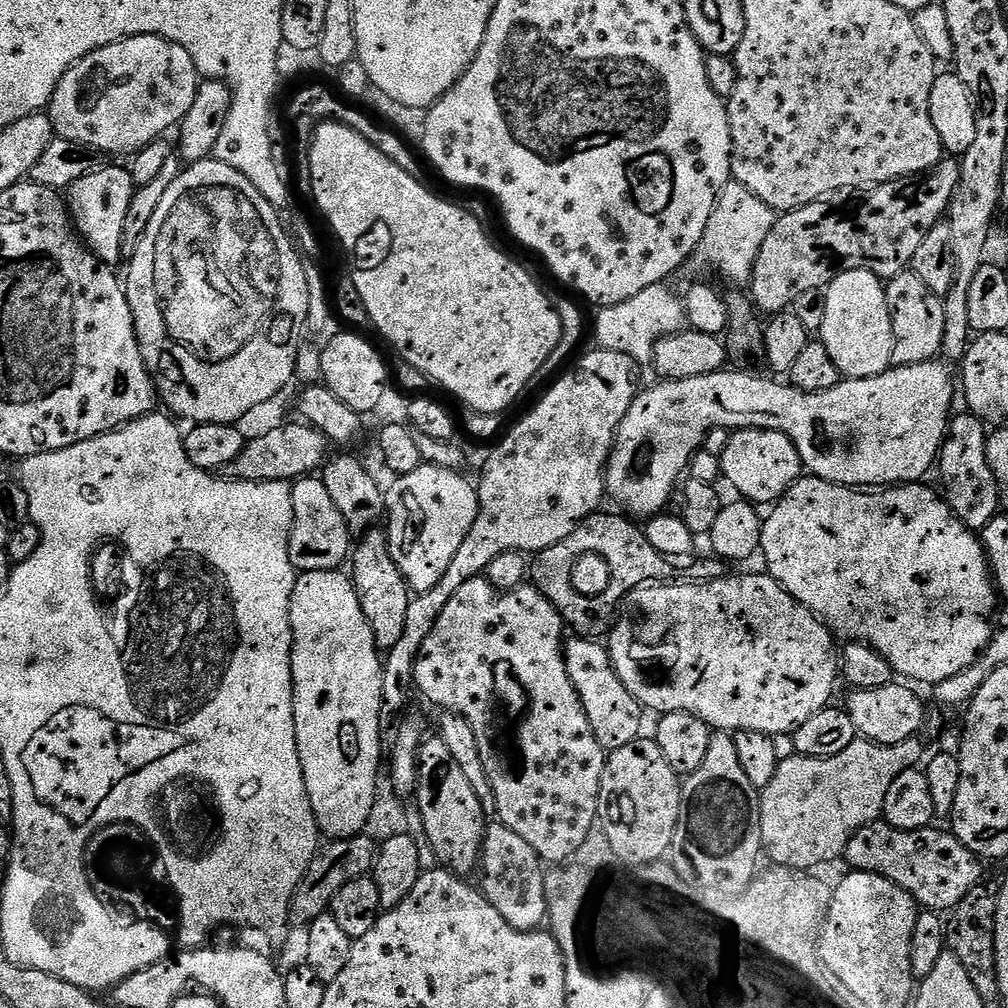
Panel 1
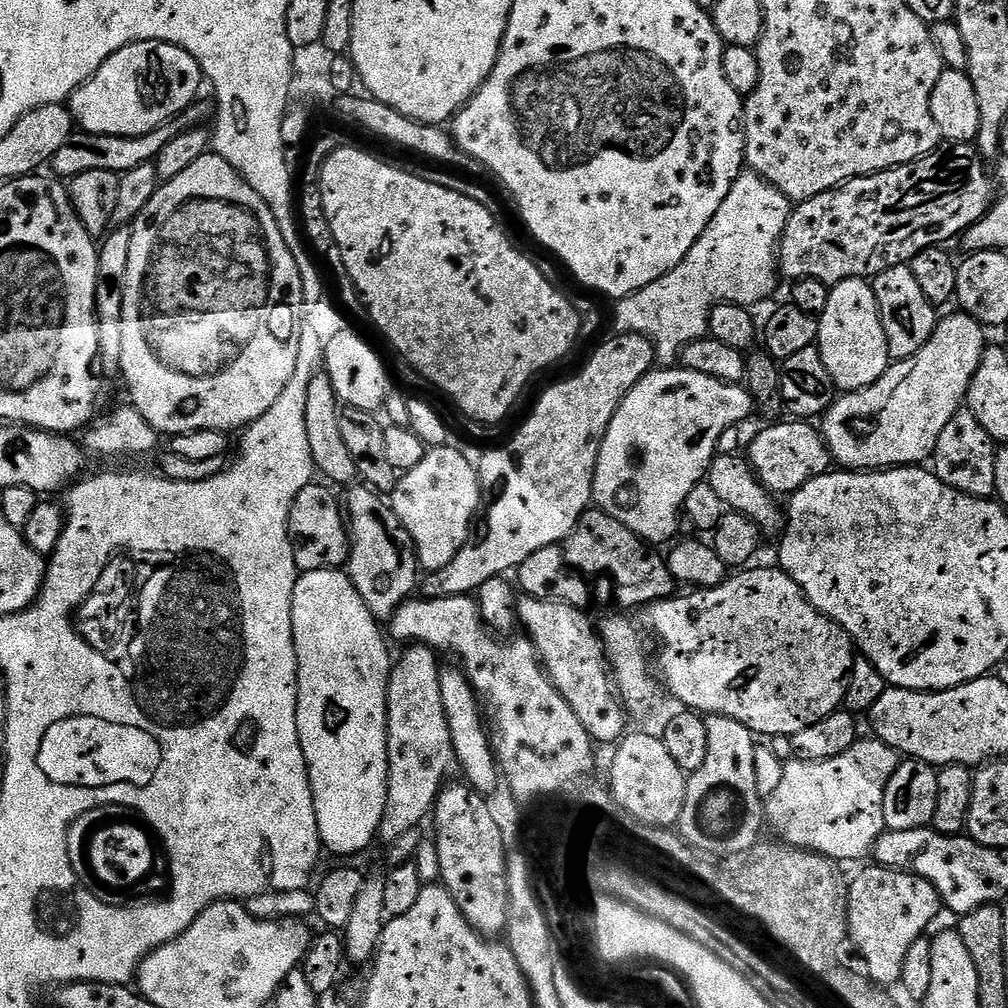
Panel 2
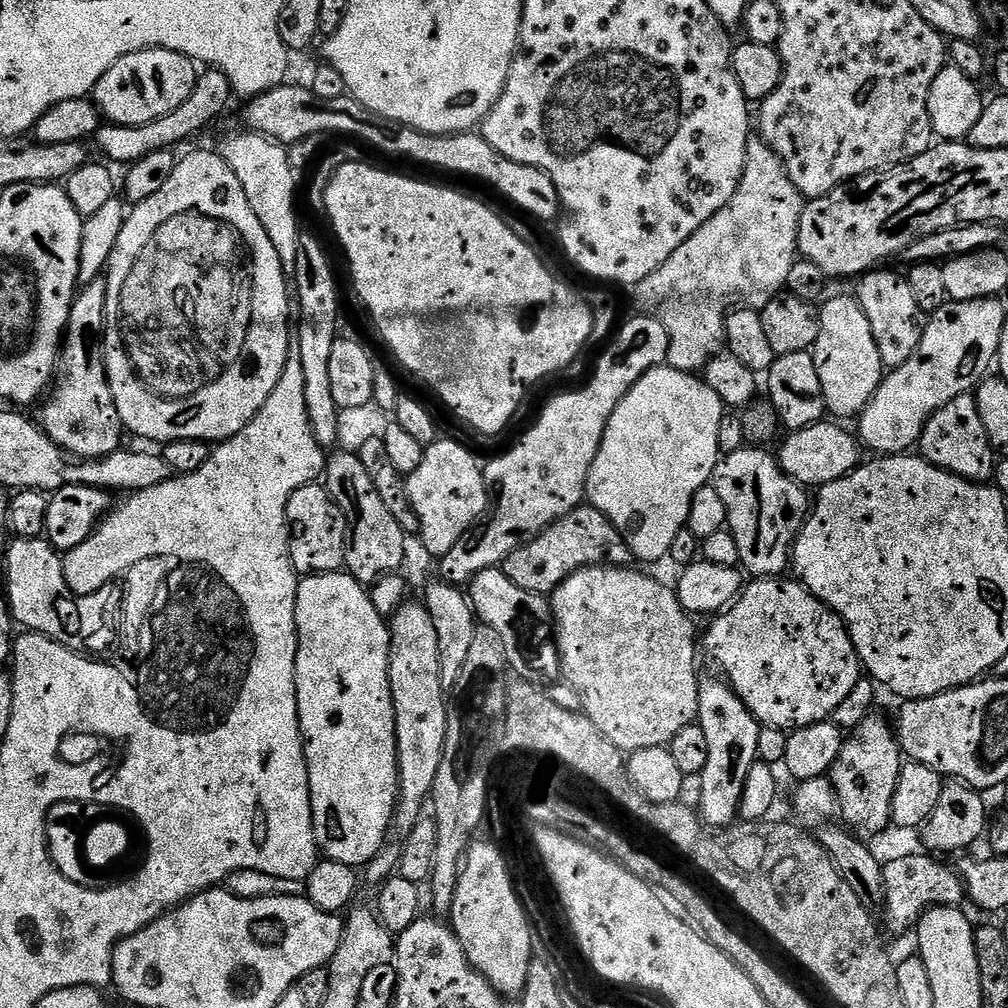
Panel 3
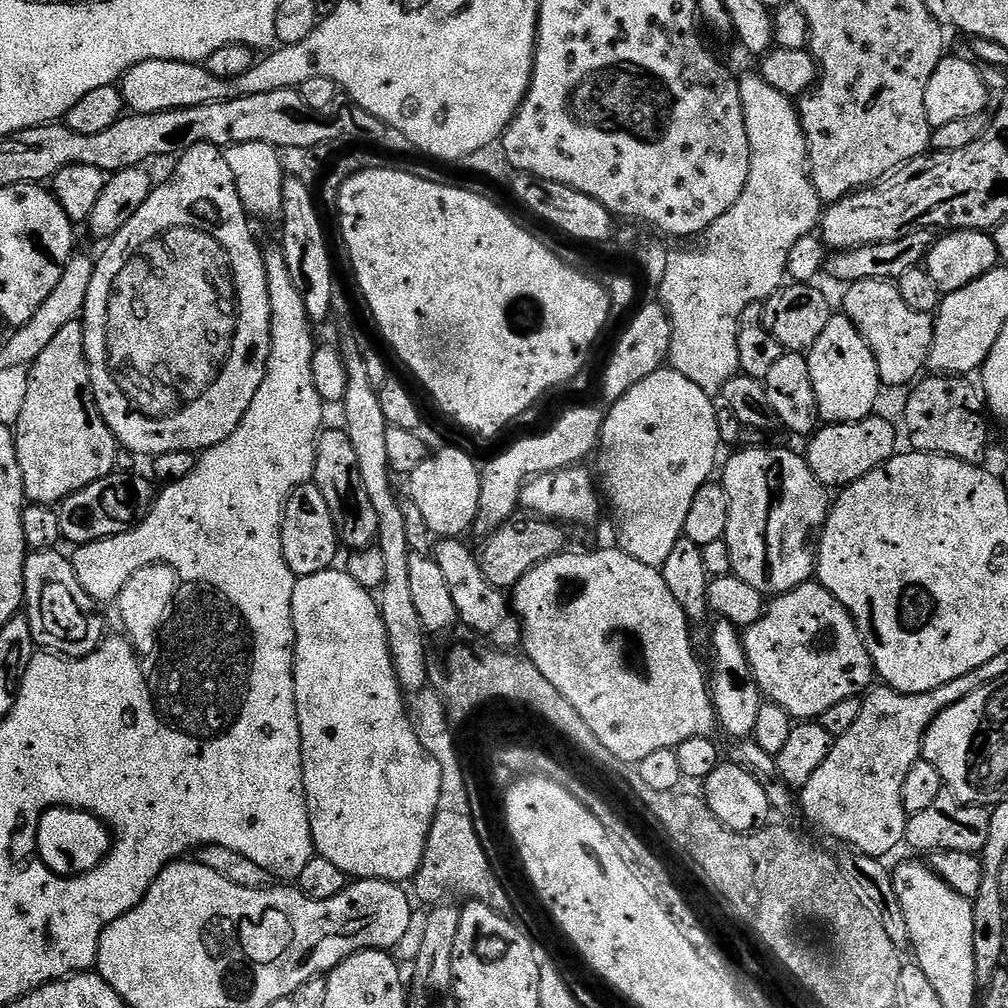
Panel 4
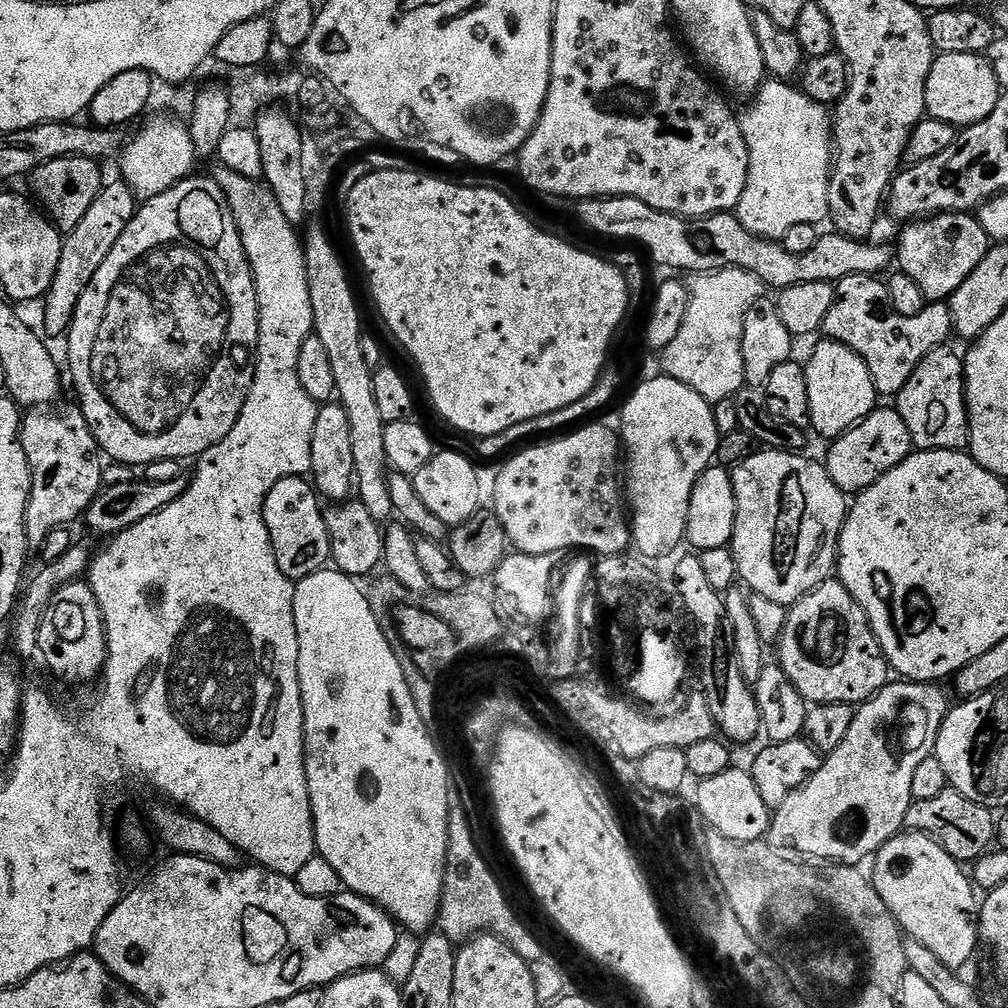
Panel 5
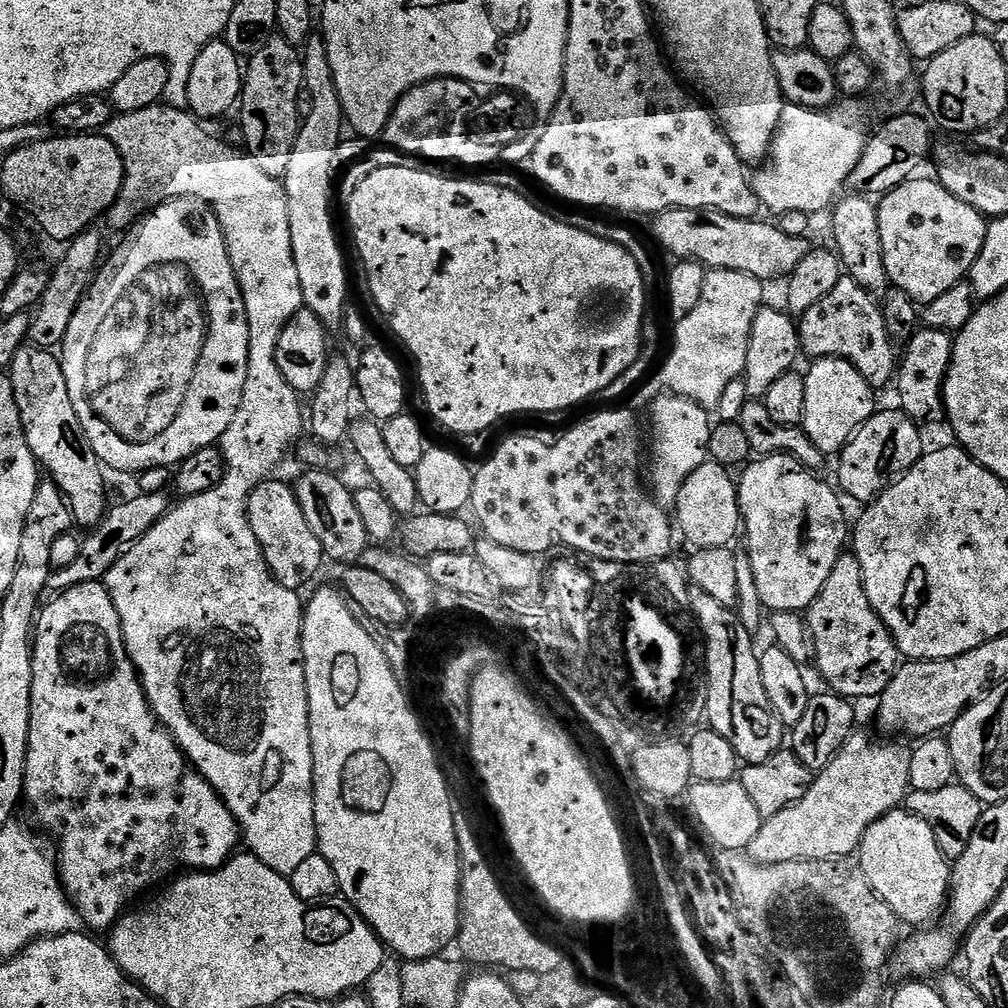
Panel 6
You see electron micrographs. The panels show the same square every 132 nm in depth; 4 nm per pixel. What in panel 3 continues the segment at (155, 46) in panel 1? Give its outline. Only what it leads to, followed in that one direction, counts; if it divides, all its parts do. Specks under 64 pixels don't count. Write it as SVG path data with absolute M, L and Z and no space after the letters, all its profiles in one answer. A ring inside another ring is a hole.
M147 48L126 58L118 58L96 83L94 103L105 121L126 126L142 126L154 122L170 110L178 110L190 98L196 85L197 65L189 56L165 48Z

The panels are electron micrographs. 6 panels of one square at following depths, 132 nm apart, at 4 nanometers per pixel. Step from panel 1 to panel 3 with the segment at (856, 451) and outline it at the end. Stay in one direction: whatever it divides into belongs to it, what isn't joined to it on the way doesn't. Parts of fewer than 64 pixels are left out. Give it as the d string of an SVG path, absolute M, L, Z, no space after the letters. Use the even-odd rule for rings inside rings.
M1000 298L970 302L949 300L937 312L927 317L922 342L918 342L916 353L901 368L893 368L885 375L878 390L858 417L858 439L867 451L869 448L872 454L904 454L915 449L928 419L938 410L942 410L946 402L954 402L954 398L969 395L989 375L988 367L991 364L993 367L1000 355L1000 339L1006 326L1004 302ZM667 366L651 368L626 394L626 398L622 398L622 402L618 402L614 414L610 414L610 422L606 426L602 446L594 458L594 466L590 466L588 471L586 500L591 507L597 508L599 512L606 514L606 518L610 518L610 522L616 527L618 534L622 534L626 546L632 551L633 557L637 561L665 559L670 546L674 546L674 537L677 536L678 530L686 527L690 514L690 502L694 502L694 494L711 481L714 470L721 462L722 453L718 446L718 426L722 426L724 415L726 415L726 409L723 402L718 398L718 394L714 394L714 390L710 390L710 386L706 386L706 382L699 375Z

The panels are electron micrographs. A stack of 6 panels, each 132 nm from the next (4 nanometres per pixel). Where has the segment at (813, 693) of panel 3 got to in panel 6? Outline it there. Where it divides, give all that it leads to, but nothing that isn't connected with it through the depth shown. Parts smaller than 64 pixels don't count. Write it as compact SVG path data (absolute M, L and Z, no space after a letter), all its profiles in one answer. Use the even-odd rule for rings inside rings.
M842 554L838 562L834 562L834 570L830 570L826 586L822 586L818 598L806 610L806 623L808 635L812 637L816 668L820 671L821 678L832 687L829 689L835 695L845 698L857 696L860 700L866 699L867 696L878 698L886 690L886 686L890 686L902 657L896 649L890 630L884 625L874 606L870 606L870 598L866 598L862 566L856 555Z

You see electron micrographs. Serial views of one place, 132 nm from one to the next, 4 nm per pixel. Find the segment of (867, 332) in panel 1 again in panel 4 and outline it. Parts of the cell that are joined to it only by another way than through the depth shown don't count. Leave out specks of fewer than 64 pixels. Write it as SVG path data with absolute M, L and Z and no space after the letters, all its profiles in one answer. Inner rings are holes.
M833 314L830 322L826 322L826 330L822 330L818 342L814 342L806 355L810 366L810 382L814 382L814 394L824 424L858 422L877 411L876 399L882 393L878 362L870 346L866 346L866 338L858 334L848 316Z

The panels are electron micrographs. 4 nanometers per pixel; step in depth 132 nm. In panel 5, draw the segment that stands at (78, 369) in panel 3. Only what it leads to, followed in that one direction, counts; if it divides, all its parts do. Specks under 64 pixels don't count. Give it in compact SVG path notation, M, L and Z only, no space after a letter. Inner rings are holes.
M75 403L63 404L53 407L51 410L47 407L31 409L23 417L20 426L22 450L26 450L26 462L30 466L32 475L30 498L24 515L26 538L29 549L32 550L40 549L42 542L46 542L47 536L50 535L50 530L75 525L75 520L79 516L81 519L87 513L89 506L92 505L97 494L102 491L102 485L105 483L104 472L100 469L100 460L102 461L100 445L96 443L94 434L88 428L83 412Z

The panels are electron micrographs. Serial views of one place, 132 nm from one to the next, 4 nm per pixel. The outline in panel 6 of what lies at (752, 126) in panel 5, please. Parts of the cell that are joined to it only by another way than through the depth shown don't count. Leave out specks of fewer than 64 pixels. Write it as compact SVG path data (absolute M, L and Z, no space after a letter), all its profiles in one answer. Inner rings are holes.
M844 98L830 108L785 103L771 153L759 169L761 172L754 176L757 196L801 196L812 200L813 213L827 213L841 195L840 187L849 183L854 166L858 166L868 144L870 128L864 102L860 98Z

